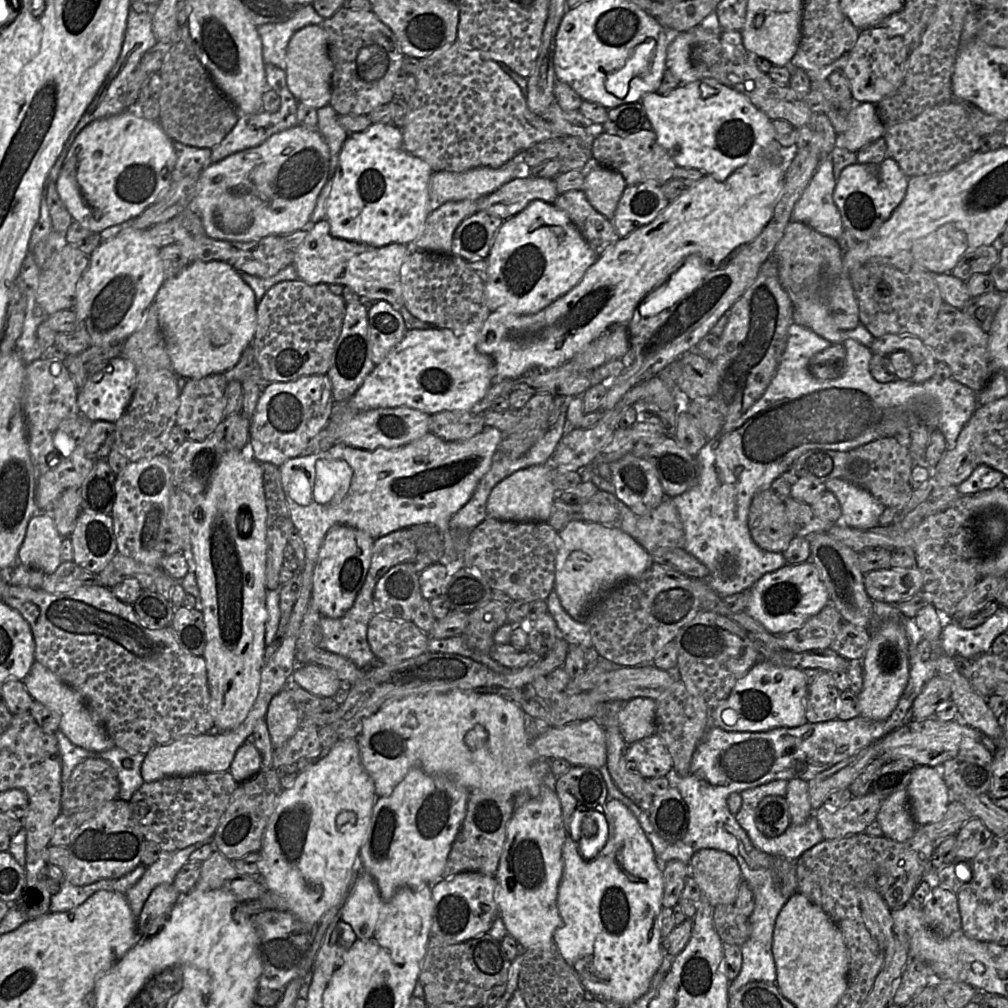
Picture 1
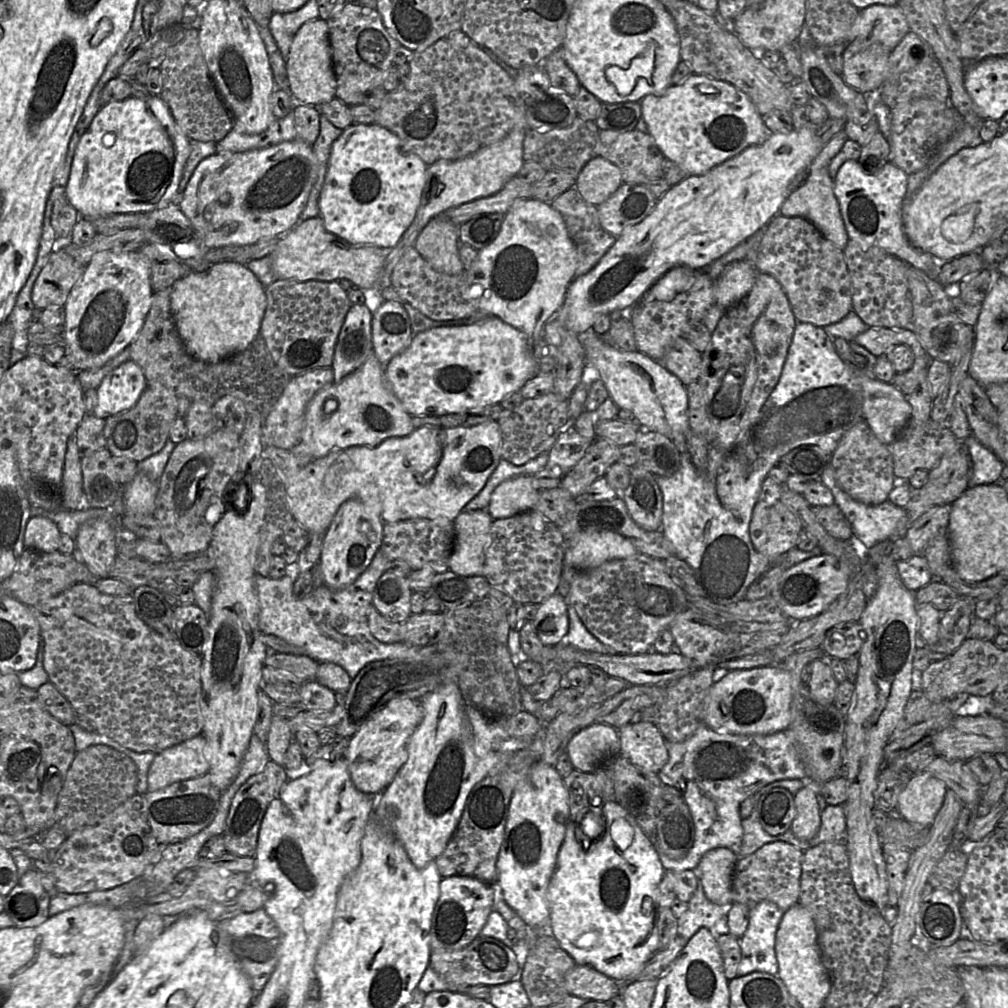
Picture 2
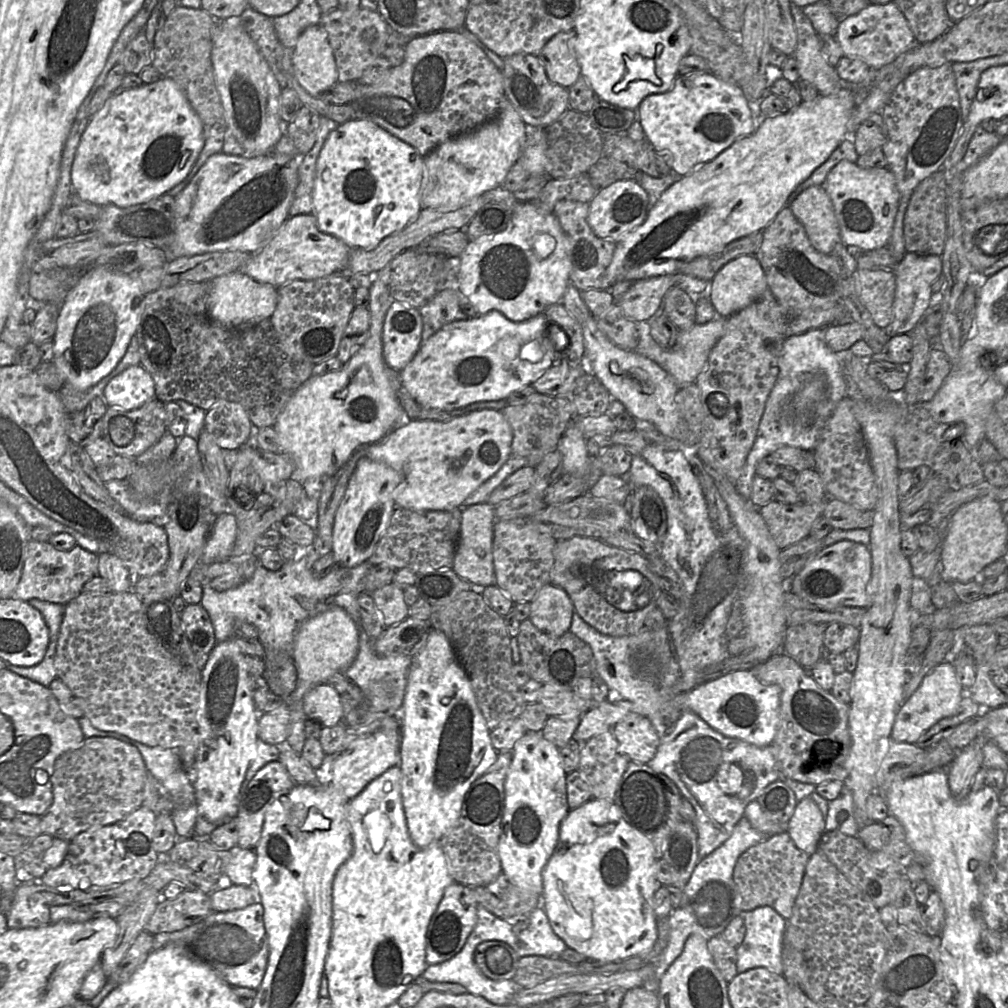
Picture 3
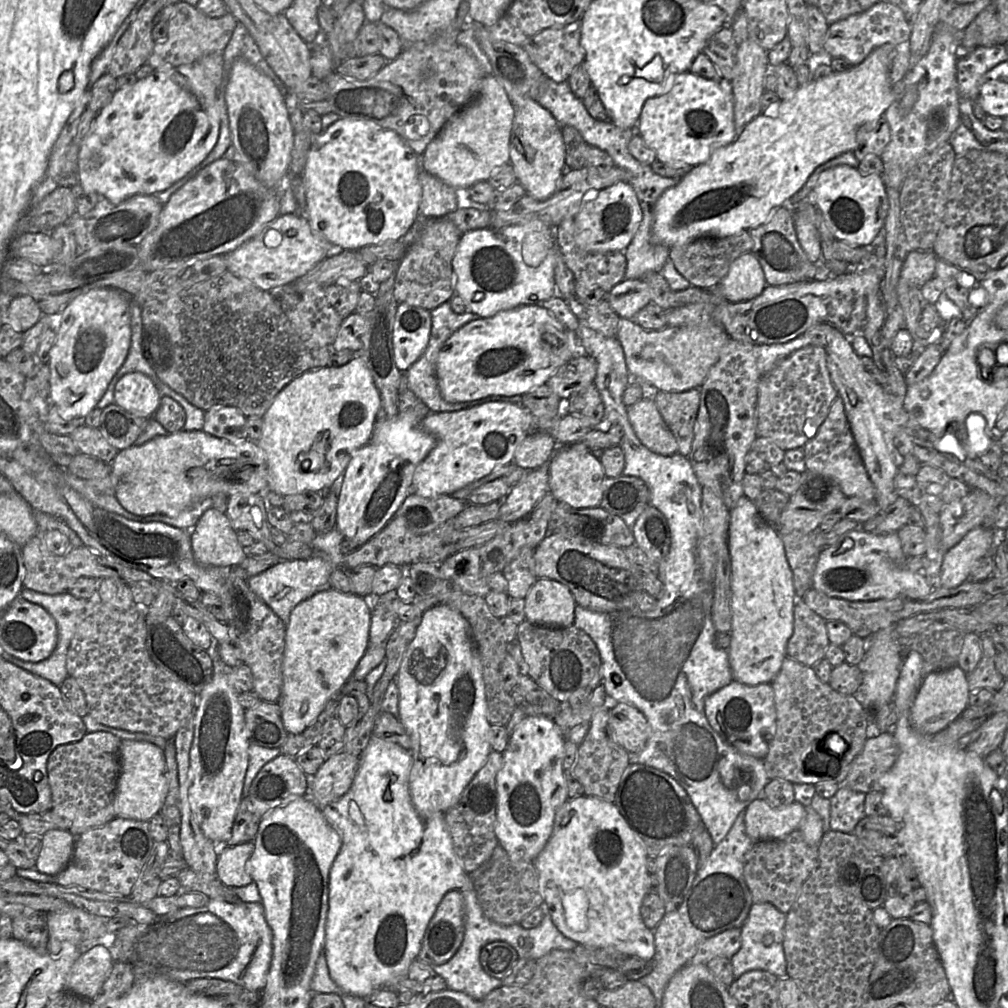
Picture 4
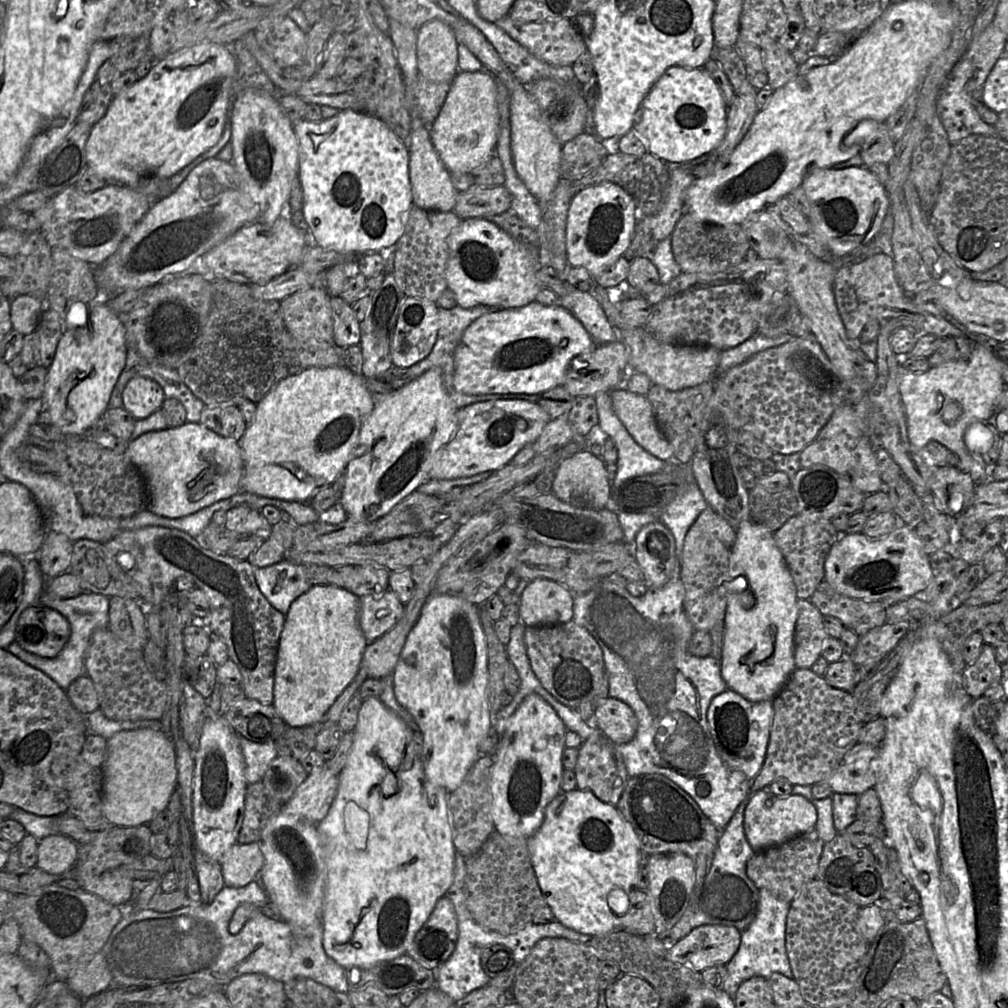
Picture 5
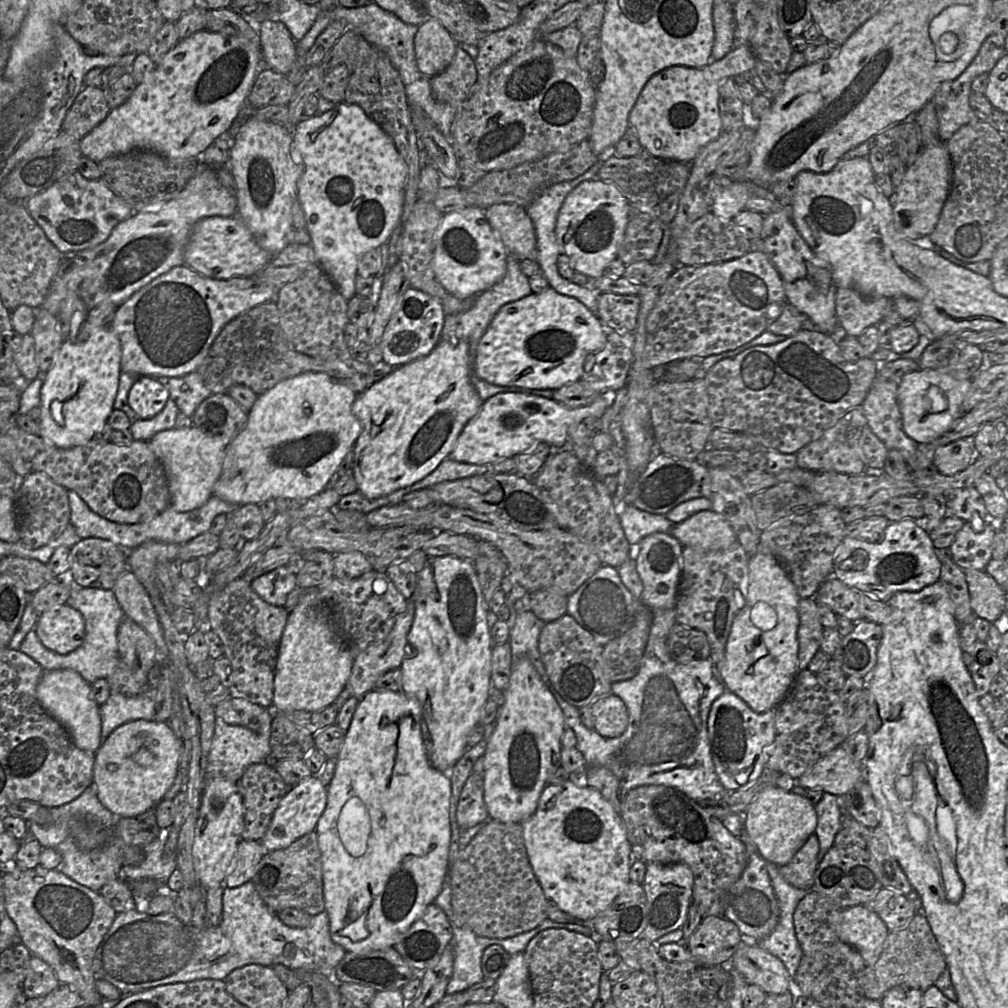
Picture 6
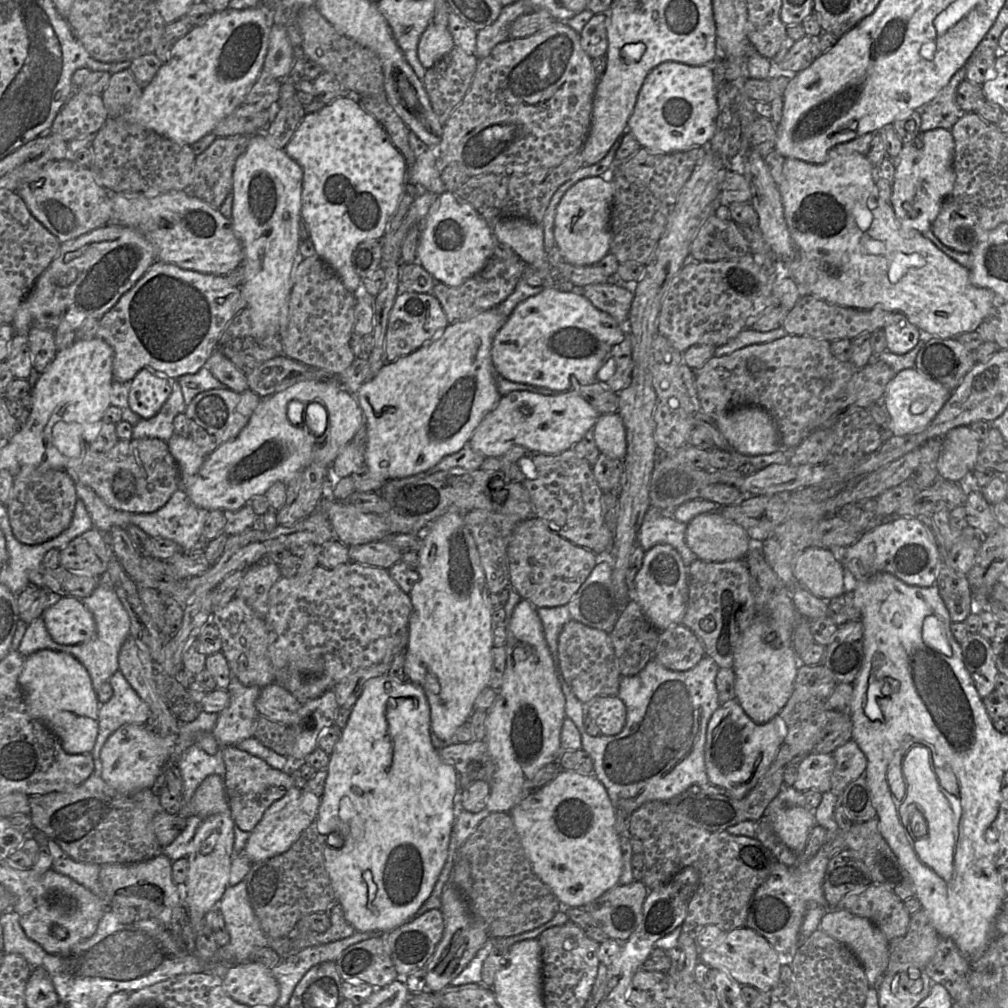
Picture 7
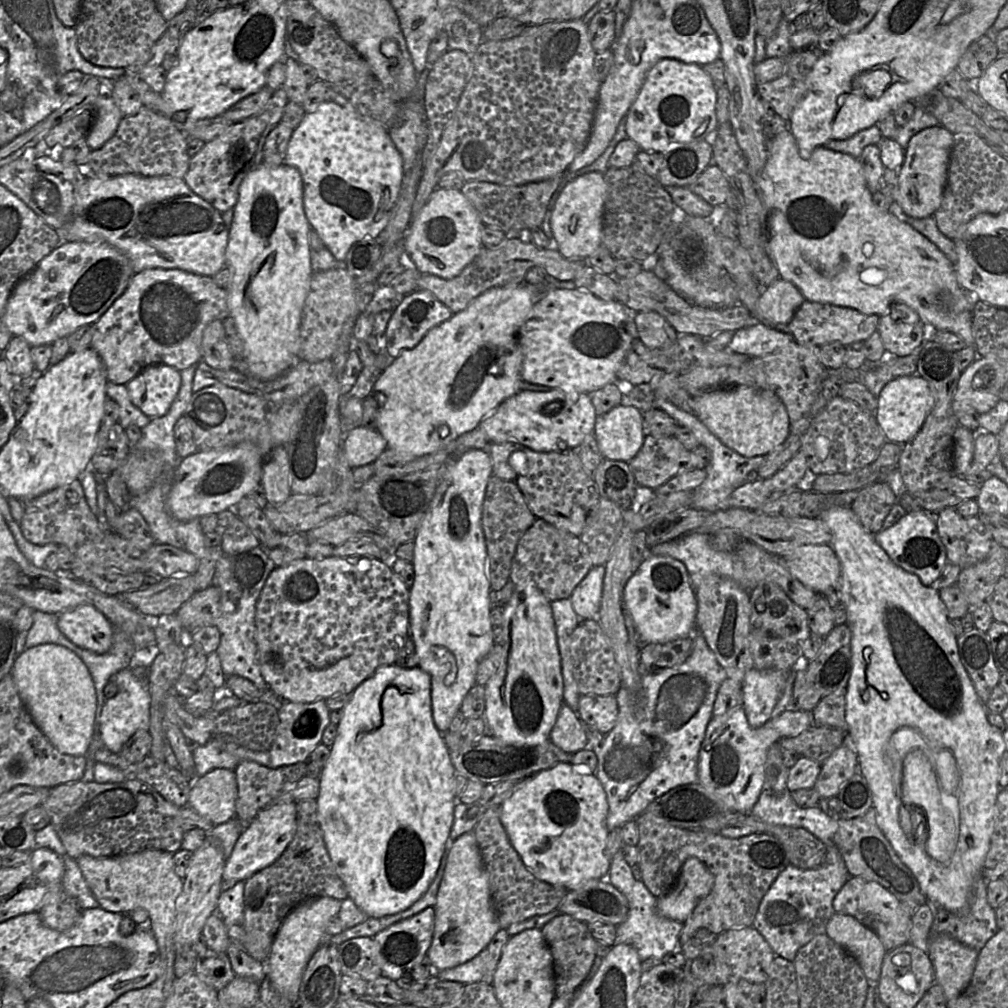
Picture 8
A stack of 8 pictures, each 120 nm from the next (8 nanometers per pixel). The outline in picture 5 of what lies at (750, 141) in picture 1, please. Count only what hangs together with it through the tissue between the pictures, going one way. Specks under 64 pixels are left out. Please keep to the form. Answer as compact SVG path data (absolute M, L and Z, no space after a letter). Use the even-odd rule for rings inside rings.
M667 68L644 97L633 130L646 142L648 153L667 164L681 164L711 155L722 143L726 133L728 108L715 81L703 69Z

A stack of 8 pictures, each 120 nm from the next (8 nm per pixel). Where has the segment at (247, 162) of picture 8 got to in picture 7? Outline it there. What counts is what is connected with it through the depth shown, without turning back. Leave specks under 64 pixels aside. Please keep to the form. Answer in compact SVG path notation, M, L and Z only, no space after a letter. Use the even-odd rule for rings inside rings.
M235 135L217 138L203 153L196 156L191 193L197 198L219 208L233 189L233 173L238 157L244 153L252 135Z

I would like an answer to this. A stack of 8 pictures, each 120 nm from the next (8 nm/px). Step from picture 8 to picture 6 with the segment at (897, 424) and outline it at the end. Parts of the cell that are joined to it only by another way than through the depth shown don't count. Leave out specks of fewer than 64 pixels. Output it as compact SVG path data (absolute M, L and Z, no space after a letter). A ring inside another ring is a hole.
M919 368L904 374L899 381L897 401L906 435L917 443L927 443L948 432L964 415L961 405L970 385L971 379L957 379L936 370Z

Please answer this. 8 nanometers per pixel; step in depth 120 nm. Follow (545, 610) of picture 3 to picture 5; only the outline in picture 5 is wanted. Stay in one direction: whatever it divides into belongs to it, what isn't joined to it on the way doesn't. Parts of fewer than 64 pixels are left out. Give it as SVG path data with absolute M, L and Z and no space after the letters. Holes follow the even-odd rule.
M546 579L532 580L520 596L519 613L526 627L564 624L573 618L574 594L562 584Z

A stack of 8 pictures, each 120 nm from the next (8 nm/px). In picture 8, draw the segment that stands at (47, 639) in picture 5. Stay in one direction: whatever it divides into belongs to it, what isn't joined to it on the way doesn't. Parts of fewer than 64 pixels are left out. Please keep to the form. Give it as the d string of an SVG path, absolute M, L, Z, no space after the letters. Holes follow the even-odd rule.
M82 604L60 613L57 626L69 641L97 654L108 652L112 646L115 628L108 618L93 605Z

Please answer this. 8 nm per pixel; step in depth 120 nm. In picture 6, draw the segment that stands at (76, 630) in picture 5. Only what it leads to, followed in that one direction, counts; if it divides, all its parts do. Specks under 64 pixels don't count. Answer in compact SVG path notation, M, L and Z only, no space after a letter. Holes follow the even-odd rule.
M74 587L66 604L78 610L85 621L85 638L82 645L70 653L58 654L44 647L35 630L32 629L22 641L19 651L33 659L44 671L71 669L78 672L89 684L98 679L107 679L120 662L117 631L121 621L126 617L113 591Z

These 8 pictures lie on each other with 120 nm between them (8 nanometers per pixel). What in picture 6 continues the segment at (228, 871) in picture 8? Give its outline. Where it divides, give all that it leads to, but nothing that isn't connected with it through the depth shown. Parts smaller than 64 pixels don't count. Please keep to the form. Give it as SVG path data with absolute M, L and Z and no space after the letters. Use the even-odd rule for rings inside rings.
M312 775L295 786L289 787L288 792L275 810L265 835L261 839L262 844L268 851L289 847L302 836L315 830L326 804L327 787L321 783L316 775Z

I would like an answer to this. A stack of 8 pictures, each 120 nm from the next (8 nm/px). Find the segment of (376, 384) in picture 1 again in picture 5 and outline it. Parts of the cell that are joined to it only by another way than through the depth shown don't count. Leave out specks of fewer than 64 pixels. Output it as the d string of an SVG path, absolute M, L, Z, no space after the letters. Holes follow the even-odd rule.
M533 301L521 307L494 310L476 319L465 330L454 351L453 387L467 395L542 394L563 386L572 360L585 359L596 347L581 322L562 306L546 306Z

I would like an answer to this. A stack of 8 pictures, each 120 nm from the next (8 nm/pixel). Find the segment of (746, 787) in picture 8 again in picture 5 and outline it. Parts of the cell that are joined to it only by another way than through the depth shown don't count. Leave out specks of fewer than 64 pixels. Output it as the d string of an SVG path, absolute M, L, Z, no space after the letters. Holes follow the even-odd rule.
M729 688L715 696L708 708L707 721L722 762L733 770L743 772L752 781L765 761L773 718L772 700L750 702Z

